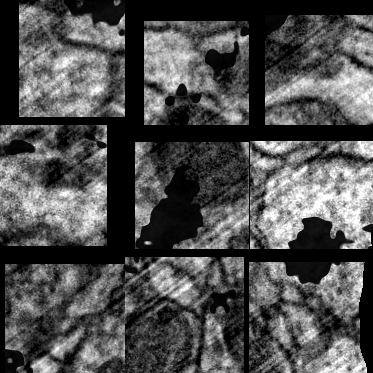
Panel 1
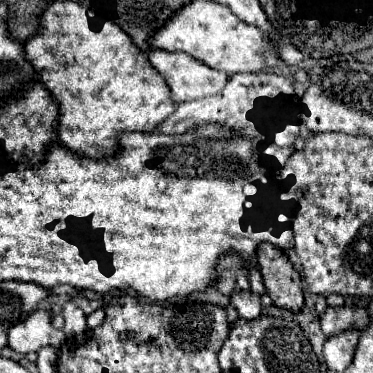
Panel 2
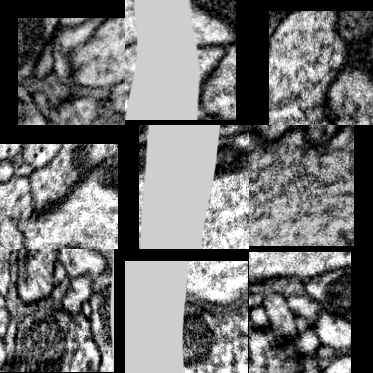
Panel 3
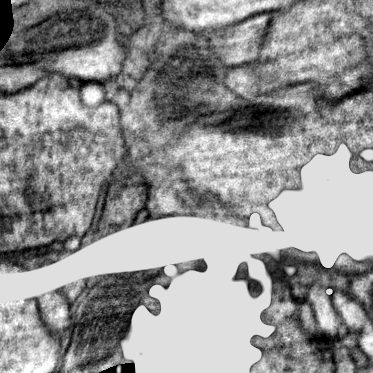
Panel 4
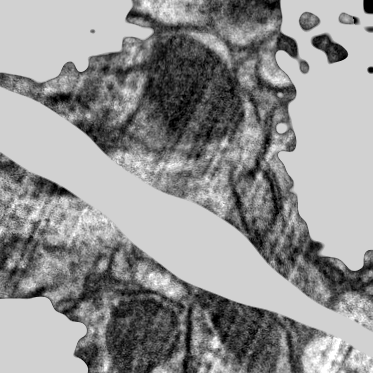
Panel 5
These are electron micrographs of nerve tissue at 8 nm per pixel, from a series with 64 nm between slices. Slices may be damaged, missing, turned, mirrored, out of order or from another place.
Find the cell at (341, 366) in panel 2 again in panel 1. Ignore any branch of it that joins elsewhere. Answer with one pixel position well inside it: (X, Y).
(306, 330)

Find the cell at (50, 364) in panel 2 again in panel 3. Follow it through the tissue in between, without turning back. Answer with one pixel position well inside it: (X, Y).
(308, 343)

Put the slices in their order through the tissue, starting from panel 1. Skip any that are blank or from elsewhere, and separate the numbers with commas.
1, 5, 4, 3, 2

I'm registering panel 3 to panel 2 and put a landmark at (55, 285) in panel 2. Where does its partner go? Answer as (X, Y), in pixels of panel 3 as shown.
(294, 277)

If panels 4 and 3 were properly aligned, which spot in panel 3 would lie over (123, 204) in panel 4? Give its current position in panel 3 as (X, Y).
(37, 261)

